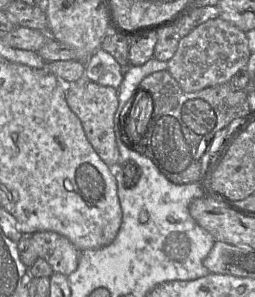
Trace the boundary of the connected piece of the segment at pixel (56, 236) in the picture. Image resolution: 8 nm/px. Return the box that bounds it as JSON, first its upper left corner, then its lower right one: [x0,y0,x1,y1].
[31,231,81,276]

